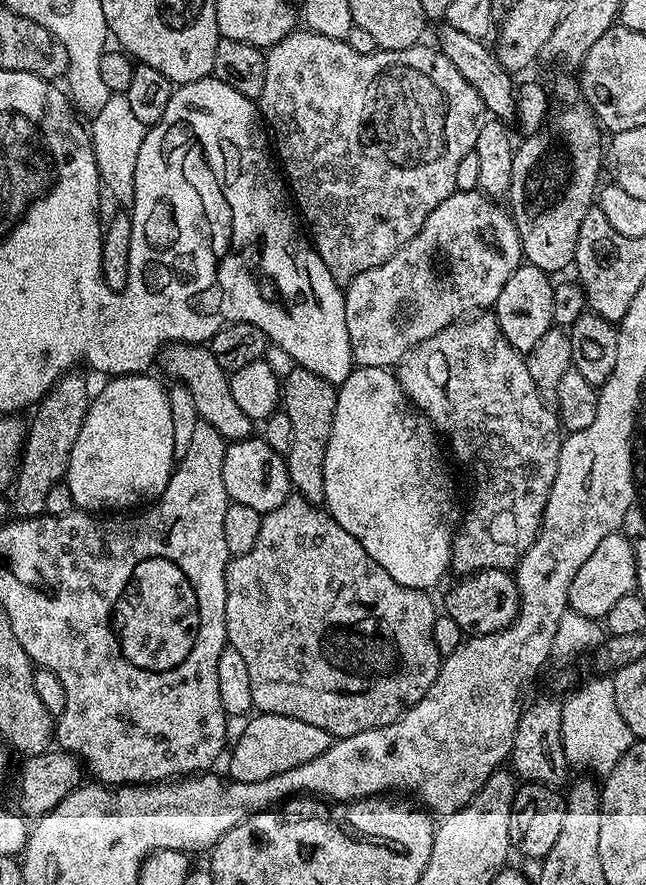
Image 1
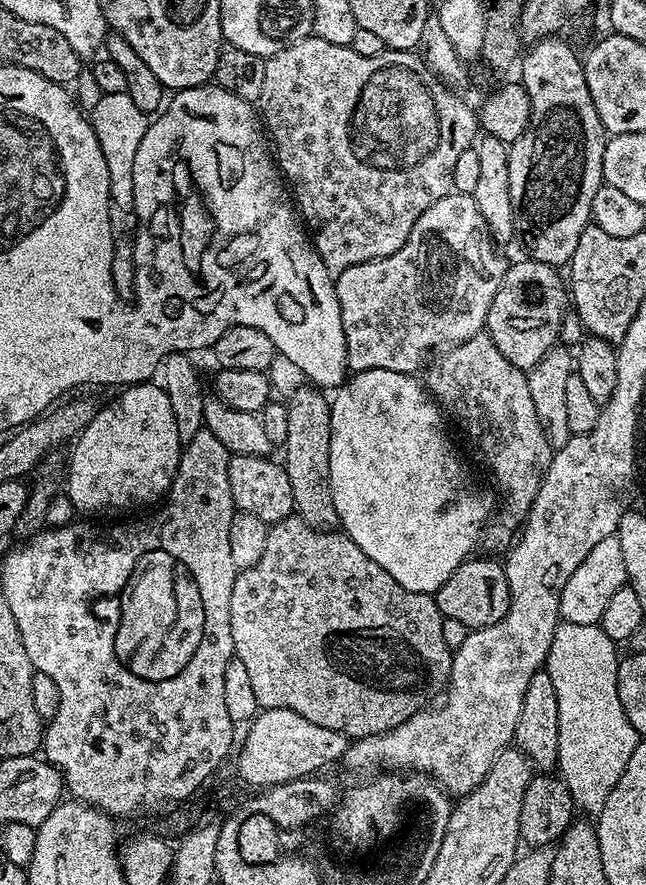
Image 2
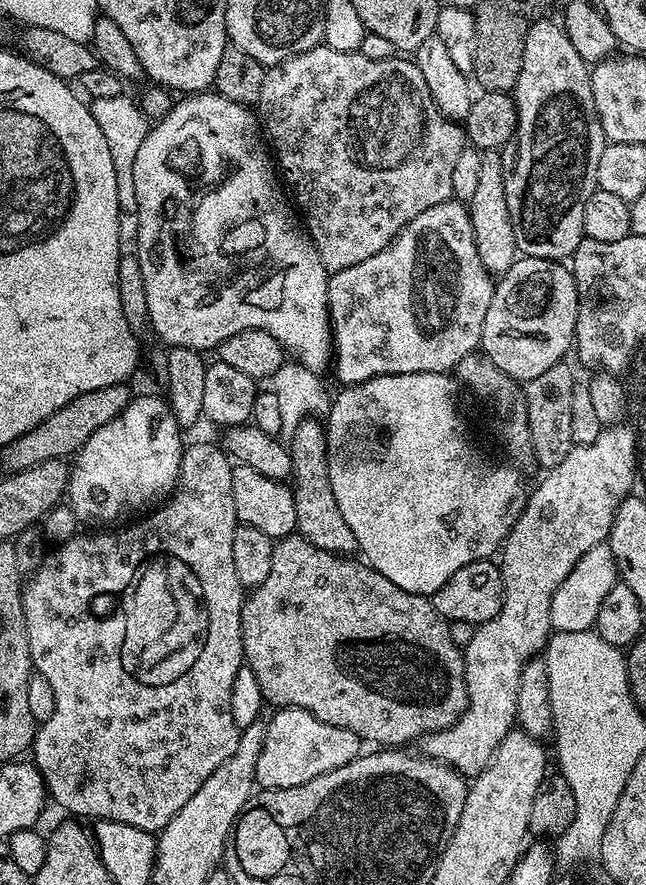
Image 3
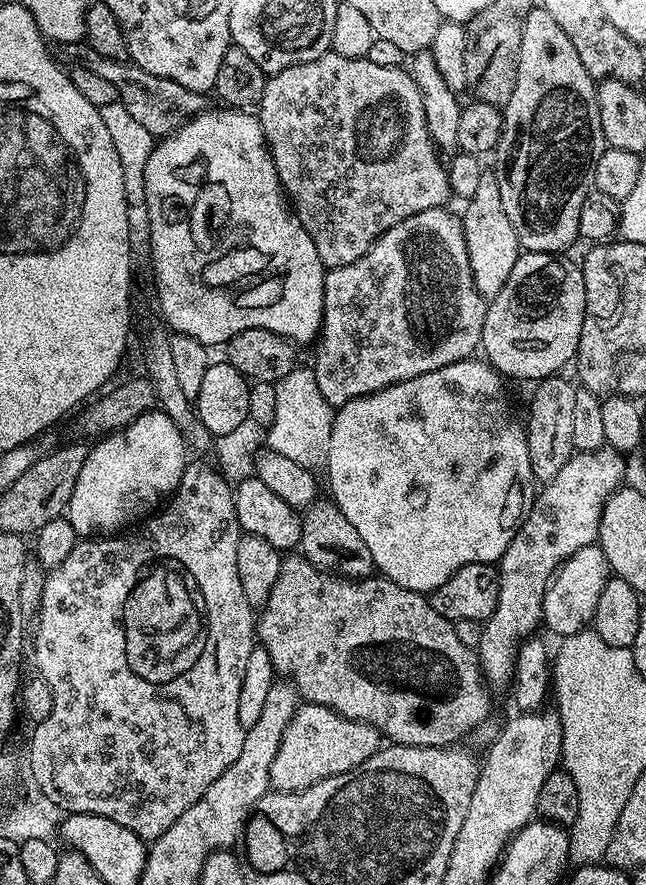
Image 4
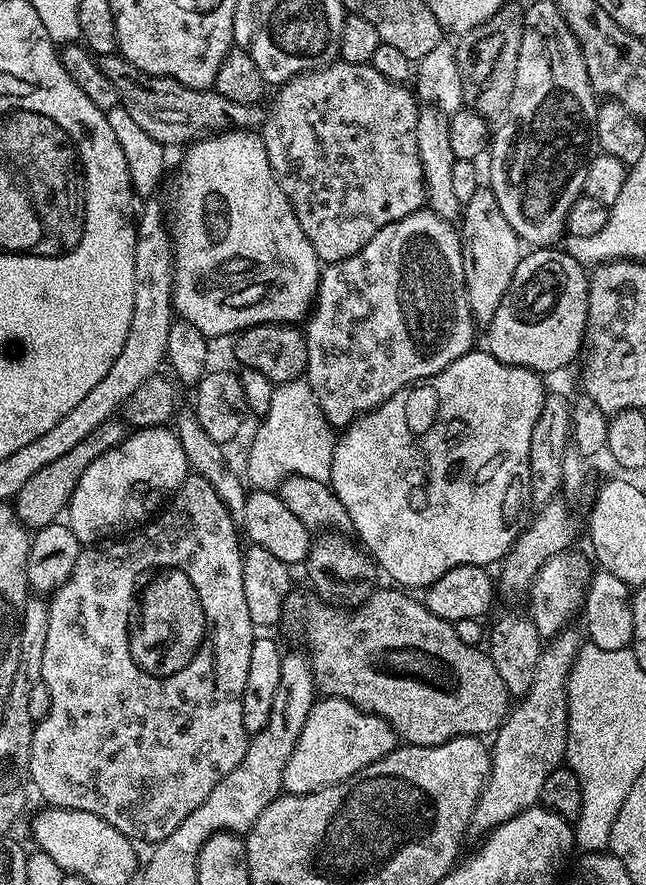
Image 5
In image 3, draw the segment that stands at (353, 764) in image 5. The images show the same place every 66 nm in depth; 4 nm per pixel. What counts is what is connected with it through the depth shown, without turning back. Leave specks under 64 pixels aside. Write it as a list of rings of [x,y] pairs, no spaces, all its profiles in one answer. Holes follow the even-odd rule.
[[[277,707],[265,723],[265,740],[256,762],[255,783],[261,789],[302,786],[310,778],[318,778],[338,766],[346,766],[362,752],[362,741],[342,726],[330,726],[320,722],[305,708]]]

